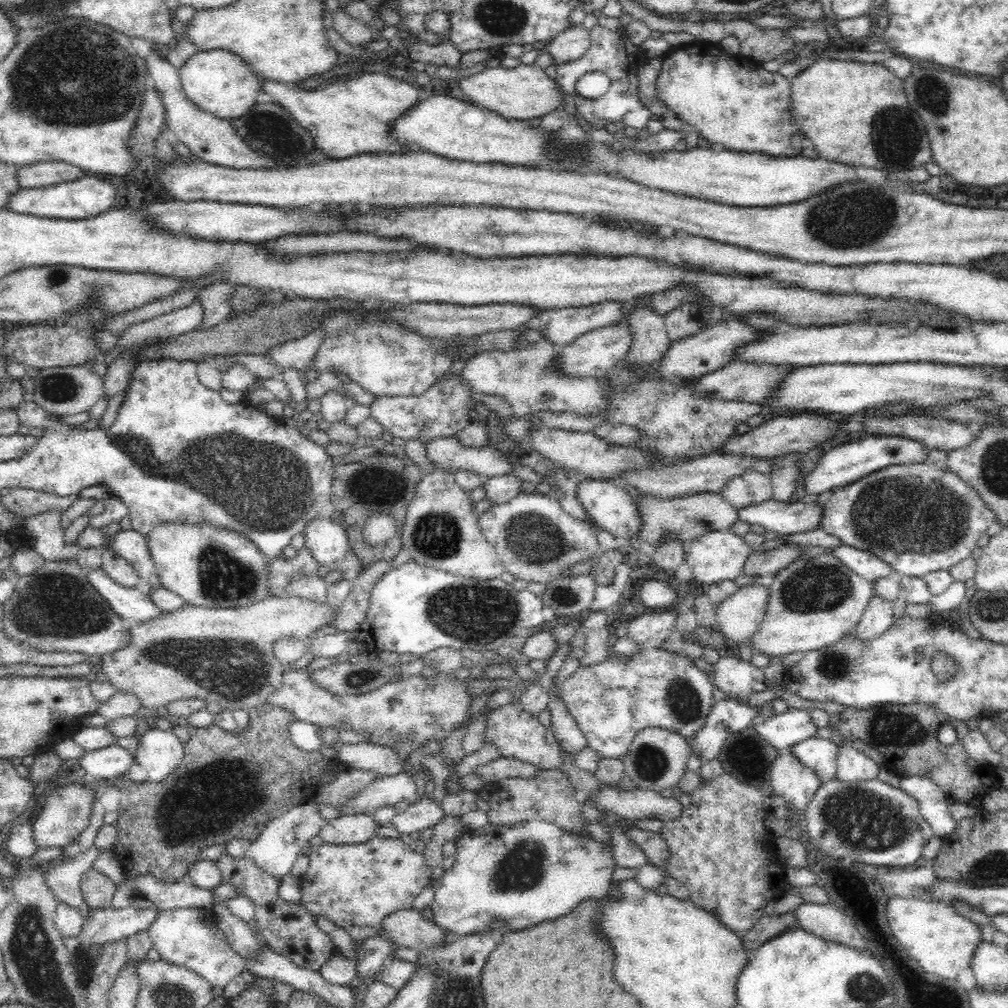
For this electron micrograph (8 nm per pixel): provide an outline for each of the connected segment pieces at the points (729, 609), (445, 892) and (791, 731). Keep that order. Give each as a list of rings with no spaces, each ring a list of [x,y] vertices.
[[[741,586],[732,596],[725,598],[716,608],[717,623],[721,630],[722,640],[732,646],[748,645],[753,634],[759,630],[760,623],[766,616],[769,606],[769,590],[764,586]]]
[[[531,820],[512,826],[488,823],[484,828],[466,830],[457,839],[456,861],[434,882],[434,899],[430,904],[432,923],[445,928],[452,935],[491,933],[490,922],[502,918],[510,930],[536,926],[544,920],[554,920],[568,914],[576,904],[586,898],[606,898],[616,868],[611,843],[602,845],[592,837],[580,837],[560,827]]]
[[[794,708],[783,714],[772,714],[771,718],[755,723],[755,730],[768,740],[774,748],[788,748],[802,740],[816,737],[818,727],[811,720],[810,710]]]

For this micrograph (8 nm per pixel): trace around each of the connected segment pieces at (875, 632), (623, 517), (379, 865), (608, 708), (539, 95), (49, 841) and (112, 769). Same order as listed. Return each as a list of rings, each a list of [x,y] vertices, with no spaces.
[[[874,595],[853,631],[854,637],[862,641],[874,640],[891,627],[892,616],[892,603]]]
[[[582,478],[576,480],[576,498],[584,507],[586,515],[594,521],[595,526],[602,527],[614,536],[632,539],[640,528],[638,507],[632,496],[625,490],[617,488],[608,479]]]
[[[371,836],[366,842],[350,844],[326,844],[312,847],[309,855],[307,871],[299,878],[302,890],[303,907],[313,916],[324,916],[338,926],[344,928],[352,937],[354,943],[369,937],[383,935],[382,918],[390,912],[402,908],[413,908],[412,905],[426,887],[432,869],[426,866],[423,854],[415,852],[410,845],[399,839]]]
[[[654,647],[641,649],[634,656],[618,654],[592,668],[579,666],[561,685],[560,693],[561,700],[584,733],[588,748],[594,750],[600,758],[620,759],[627,754],[633,736],[649,727],[659,727],[686,738],[696,735],[710,715],[714,687],[711,677],[698,670],[690,658]]]
[[[520,63],[513,68],[502,66],[486,67],[482,72],[460,78],[458,88],[466,100],[480,107],[497,112],[507,119],[531,120],[544,116],[562,106],[562,94],[555,79],[549,78],[544,70],[534,64]]]
[[[70,784],[70,786],[54,790],[46,799],[42,812],[38,814],[35,823],[33,823],[32,839],[34,839],[34,845],[38,849],[61,848],[78,838],[80,832],[89,824],[92,804],[96,799],[94,792],[94,790],[80,784]]]
[[[116,743],[98,750],[84,751],[78,759],[85,774],[99,781],[121,777],[134,763],[133,752]]]

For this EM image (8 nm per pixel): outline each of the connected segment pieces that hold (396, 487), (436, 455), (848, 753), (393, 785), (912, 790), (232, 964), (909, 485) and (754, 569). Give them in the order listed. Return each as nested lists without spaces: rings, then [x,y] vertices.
[[[381,453],[365,460],[362,459],[360,462],[340,462],[335,466],[331,486],[331,504],[334,513],[338,513],[342,517],[347,530],[349,548],[356,553],[363,565],[368,567],[378,560],[395,558],[400,552],[402,544],[399,535],[387,540],[383,545],[371,547],[362,539],[362,526],[364,526],[368,514],[376,512],[390,513],[397,522],[402,522],[422,475],[424,473],[420,468],[407,457],[400,459]]]
[[[454,436],[435,438],[425,446],[428,459],[450,473],[454,473],[456,468],[463,468],[478,472],[484,478],[500,474],[510,475],[510,466],[513,466],[512,460],[506,460],[500,450],[492,446],[461,448]]]
[[[844,741],[842,746],[839,747],[835,779],[847,784],[876,780],[878,778],[878,766],[868,756],[858,752],[852,744],[854,744],[854,741]]]
[[[404,771],[394,776],[378,777],[364,788],[354,800],[341,806],[345,814],[371,813],[378,807],[392,806],[401,801],[416,802],[418,788],[416,782]]]
[[[902,777],[899,788],[918,801],[921,815],[931,824],[934,836],[943,837],[954,830],[956,819],[950,814],[948,796],[930,778]]]
[[[198,908],[159,910],[156,920],[146,932],[162,960],[193,970],[212,987],[223,989],[230,980],[244,971],[244,958],[231,947],[220,929],[212,924],[210,914],[206,914],[205,918],[198,912]]]
[[[929,462],[890,465],[854,480],[844,488],[806,499],[818,503],[822,509],[818,528],[839,538],[842,545],[870,552],[882,559],[890,565],[895,577],[920,578],[929,572],[949,570],[971,556],[978,539],[986,535],[988,527],[995,522],[994,513],[986,508],[986,503],[969,484],[945,466]]]
[[[779,546],[772,550],[754,551],[746,558],[742,566],[742,574],[756,578],[764,575],[774,575],[794,562],[800,552],[792,546]]]

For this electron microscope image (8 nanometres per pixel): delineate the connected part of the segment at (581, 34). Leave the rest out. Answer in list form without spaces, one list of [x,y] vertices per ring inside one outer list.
[[[572,24],[557,34],[545,49],[549,51],[555,65],[580,58],[590,48],[590,31],[582,25]]]

